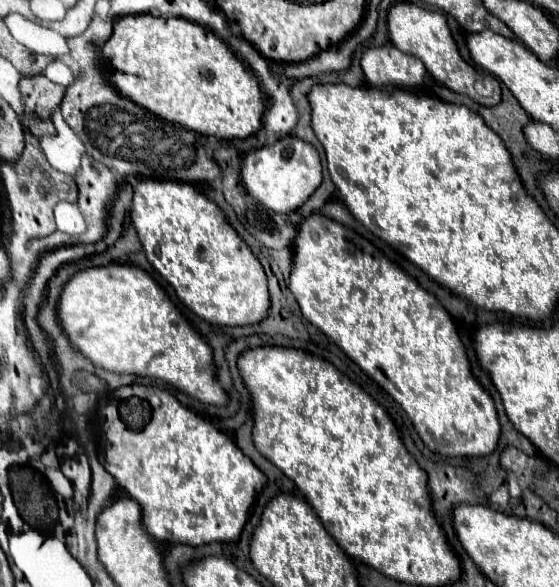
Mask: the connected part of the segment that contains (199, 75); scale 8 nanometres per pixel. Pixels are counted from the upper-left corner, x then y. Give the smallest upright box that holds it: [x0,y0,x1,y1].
[102,16,266,140]

